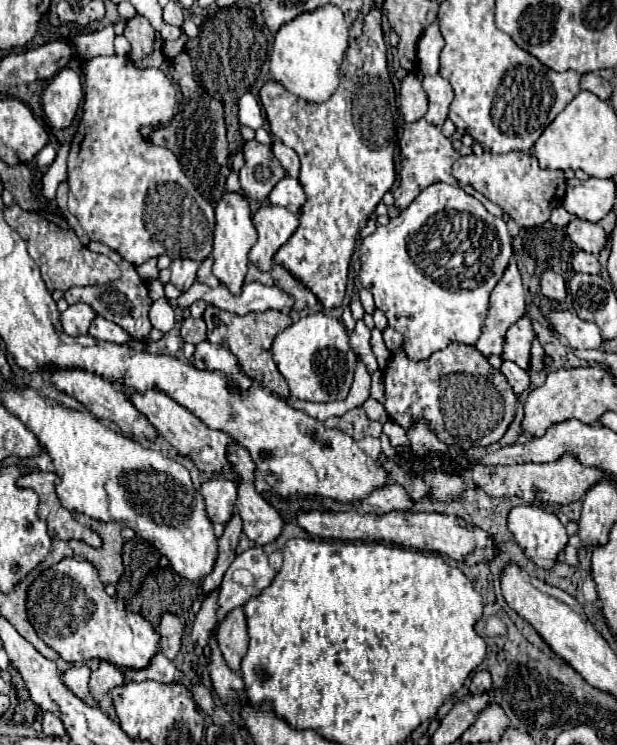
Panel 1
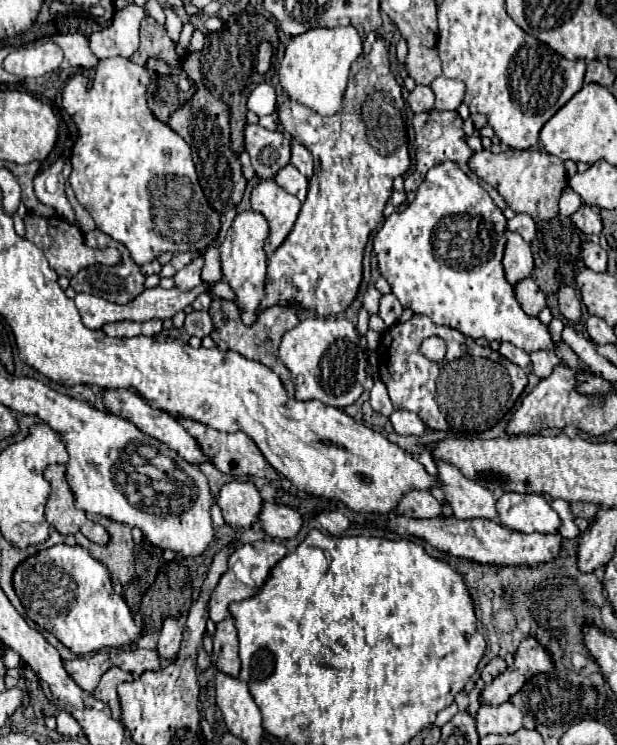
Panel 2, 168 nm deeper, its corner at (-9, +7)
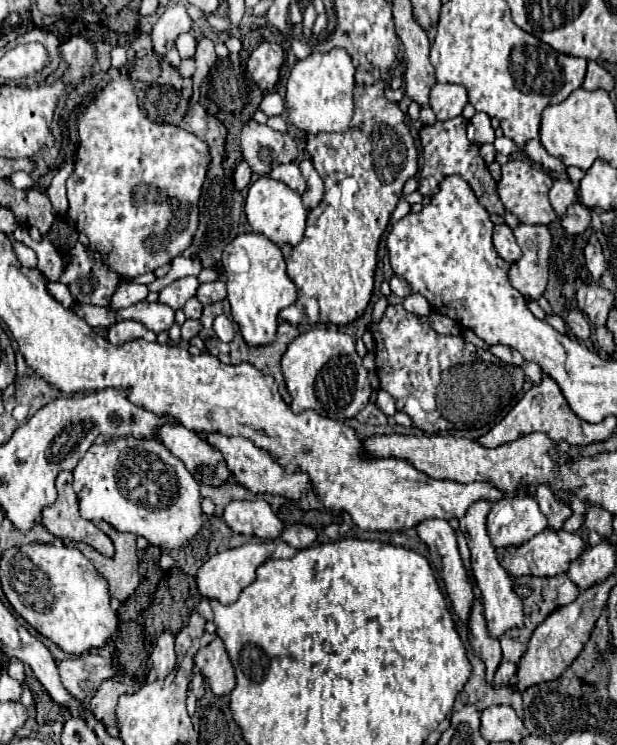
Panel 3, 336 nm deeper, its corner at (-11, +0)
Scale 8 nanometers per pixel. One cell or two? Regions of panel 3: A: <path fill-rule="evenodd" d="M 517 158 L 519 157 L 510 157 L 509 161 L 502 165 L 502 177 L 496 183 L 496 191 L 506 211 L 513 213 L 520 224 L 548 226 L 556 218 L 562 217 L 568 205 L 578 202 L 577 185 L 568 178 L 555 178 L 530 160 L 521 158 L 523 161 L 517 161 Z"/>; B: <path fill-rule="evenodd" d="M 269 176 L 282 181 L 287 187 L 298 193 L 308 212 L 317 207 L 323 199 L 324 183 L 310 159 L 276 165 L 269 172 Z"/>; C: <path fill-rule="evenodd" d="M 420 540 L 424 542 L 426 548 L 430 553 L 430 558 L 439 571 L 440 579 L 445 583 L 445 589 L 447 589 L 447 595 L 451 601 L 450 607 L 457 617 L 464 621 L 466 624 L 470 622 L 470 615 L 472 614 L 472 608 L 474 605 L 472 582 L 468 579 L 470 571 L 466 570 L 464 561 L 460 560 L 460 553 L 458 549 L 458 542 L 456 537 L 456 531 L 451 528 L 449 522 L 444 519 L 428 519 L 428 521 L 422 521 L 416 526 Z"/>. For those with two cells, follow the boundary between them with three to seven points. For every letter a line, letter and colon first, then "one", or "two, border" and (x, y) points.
A: two, border (555, 178), (548, 190), (548, 199), (558, 217)
B: two, border (299, 161), (297, 164), (305, 182), (305, 190), (302, 195)
C: one

